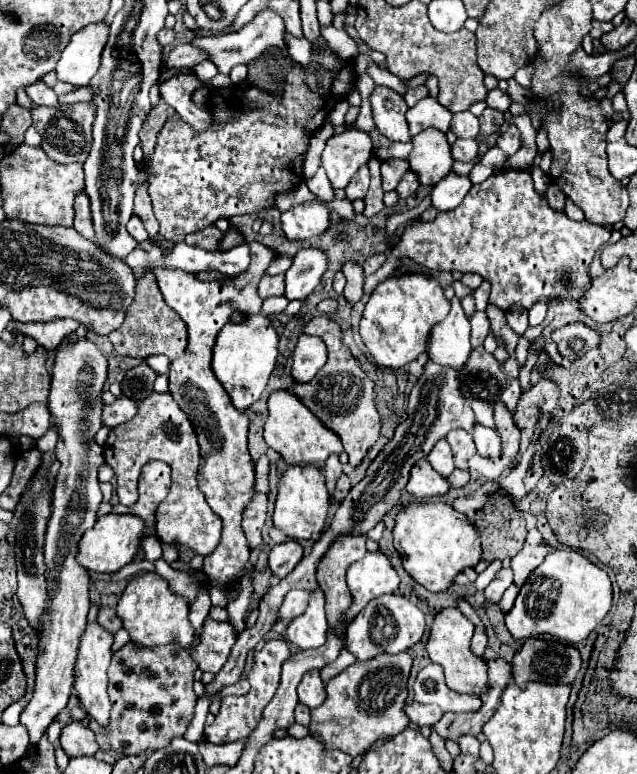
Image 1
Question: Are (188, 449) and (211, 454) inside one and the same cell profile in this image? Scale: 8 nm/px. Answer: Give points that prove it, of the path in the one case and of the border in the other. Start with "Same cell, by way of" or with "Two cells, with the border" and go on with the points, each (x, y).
Two cells, with the border (172, 398), (188, 415), (196, 431), (201, 456), (197, 483), (202, 494), (205, 496), (206, 502), (208, 502), (208, 506), (212, 509)

